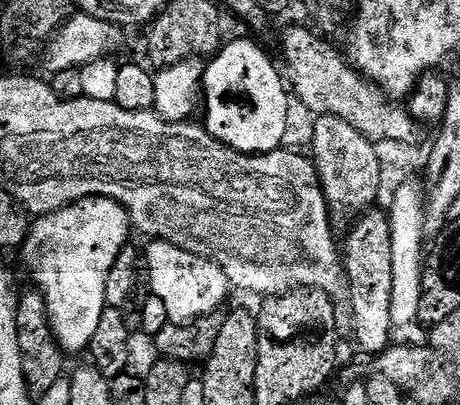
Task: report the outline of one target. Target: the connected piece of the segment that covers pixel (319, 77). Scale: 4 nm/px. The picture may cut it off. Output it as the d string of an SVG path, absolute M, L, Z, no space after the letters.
M292 27L284 35L283 66L286 68L286 83L291 94L299 98L316 117L337 115L344 121L350 121L350 125L354 125L354 129L358 129L371 143L417 142L416 134L422 131L422 127L408 112L407 106L394 101L379 85L364 78L341 52L339 55L328 44L331 42L327 38L312 31L304 27Z

